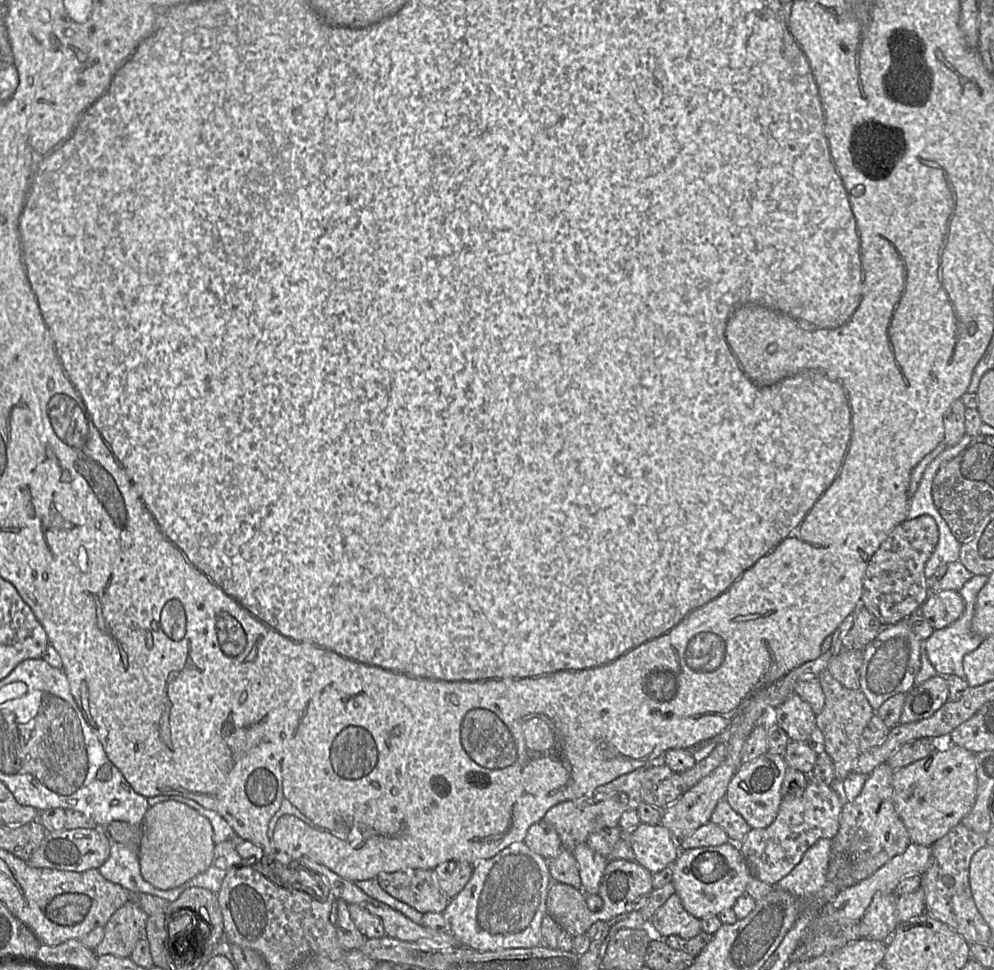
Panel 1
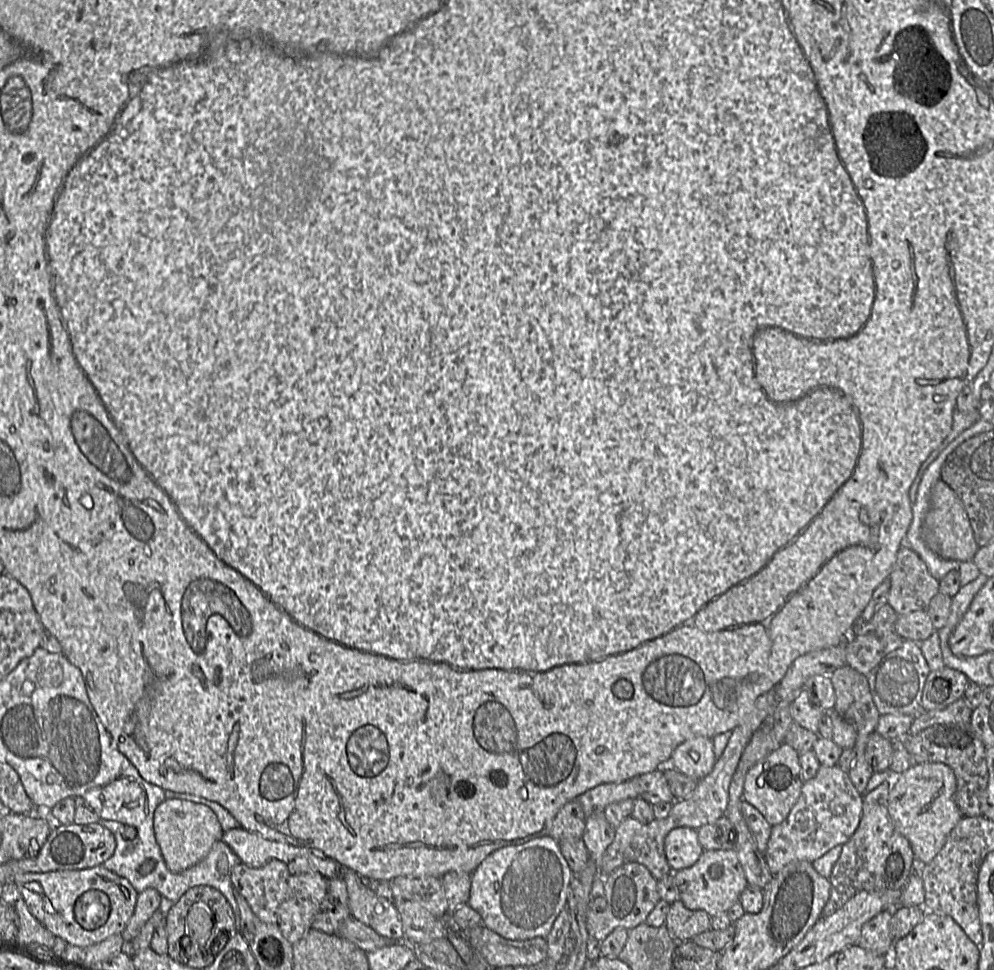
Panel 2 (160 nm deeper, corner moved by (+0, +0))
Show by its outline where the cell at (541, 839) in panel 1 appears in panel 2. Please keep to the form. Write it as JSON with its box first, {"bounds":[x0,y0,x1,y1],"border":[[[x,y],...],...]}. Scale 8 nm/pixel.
{"bounds":[549,798,586,843],"border":[[[575,798],[559,810],[552,822],[549,836],[558,843],[565,840],[581,839],[586,819],[581,804]]]}

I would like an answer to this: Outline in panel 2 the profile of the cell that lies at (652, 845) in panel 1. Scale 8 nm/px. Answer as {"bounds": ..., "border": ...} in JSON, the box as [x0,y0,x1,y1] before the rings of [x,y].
{"bounds":[664,827,704,872],"border":[[[689,827],[671,830],[665,838],[664,849],[673,872],[693,866],[704,851],[697,830]]]}

